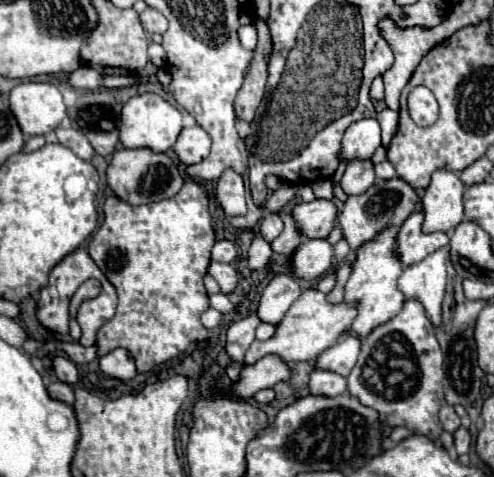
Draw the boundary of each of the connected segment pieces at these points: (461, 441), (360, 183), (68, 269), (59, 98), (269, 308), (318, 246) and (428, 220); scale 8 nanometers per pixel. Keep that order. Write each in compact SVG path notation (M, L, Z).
M459 427L459 429L455 431L455 449L457 449L459 457L463 457L465 453L469 453L469 443L471 443L469 429L465 429L465 427Z
M353 159L341 177L341 187L347 195L361 195L375 183L375 171L371 159Z
M77 249L73 255L67 255L57 267L53 267L51 275L49 275L49 285L45 285L41 289L41 295L39 295L39 301L37 301L37 321L47 327L49 331L53 333L69 333L69 315L67 315L67 309L69 309L69 299L73 297L73 293L77 291L77 287L87 281L87 279L99 279L101 281L101 291L113 291L115 293L115 287L109 283L109 279L101 273L101 269L93 263L93 259L89 257L89 253L85 249Z
M21 83L11 89L9 101L25 135L55 131L67 117L63 95L53 83Z
M275 275L269 285L263 289L259 309L261 321L265 323L279 323L289 307L299 299L301 287L289 275Z
M305 239L293 255L293 271L301 279L319 279L333 267L333 245L327 239Z
M437 169L433 173L431 185L423 195L425 211L425 231L445 231L457 227L465 219L463 213L465 183L461 177L449 169Z

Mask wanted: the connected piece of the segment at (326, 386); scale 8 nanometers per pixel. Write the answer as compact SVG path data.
M313 369L309 389L313 395L341 395L347 391L347 379L335 371Z

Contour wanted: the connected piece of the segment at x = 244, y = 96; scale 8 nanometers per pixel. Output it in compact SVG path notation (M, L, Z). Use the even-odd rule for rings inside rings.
M257 19L255 25L257 25L257 31L259 31L259 41L257 41L253 63L249 67L245 83L243 83L243 87L241 87L241 91L237 93L237 99L235 99L237 117L247 121L247 123L251 123L255 119L255 111L265 97L267 65L269 65L269 57L271 57L271 35L269 35L267 23Z

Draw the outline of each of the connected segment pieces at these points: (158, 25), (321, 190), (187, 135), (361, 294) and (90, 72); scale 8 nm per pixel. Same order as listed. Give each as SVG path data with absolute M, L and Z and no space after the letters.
M147 7L141 13L141 25L149 33L165 33L167 31L167 19L159 11L155 11L151 7Z
M319 179L319 181L313 181L313 183L311 183L311 189L313 189L315 197L319 197L319 199L333 199L333 201L337 203L339 211L341 211L343 203L341 203L341 201L333 195L333 183L331 183L329 179Z
M195 125L191 129L183 129L173 149L183 163L187 163L187 165L201 163L209 155L211 135L201 125Z
M387 227L373 241L367 241L357 249L353 271L345 283L345 301L359 301L359 315L351 327L359 337L369 335L373 327L389 321L397 311L401 311L405 301L405 295L397 287L397 279L403 271L403 263L397 253L397 235L399 227Z
M81 67L69 75L69 83L77 89L99 89L103 85L103 75L93 67Z

